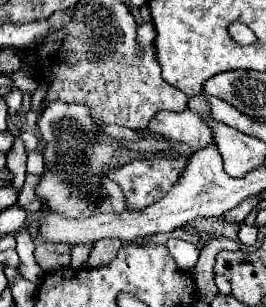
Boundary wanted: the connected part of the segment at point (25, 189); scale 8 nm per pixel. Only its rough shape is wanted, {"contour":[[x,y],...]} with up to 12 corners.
{"contour":[[26,174],[18,206],[38,212],[42,200],[36,196],[41,176]]}

